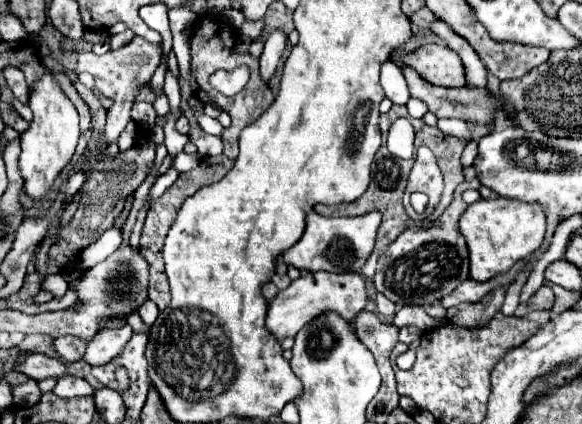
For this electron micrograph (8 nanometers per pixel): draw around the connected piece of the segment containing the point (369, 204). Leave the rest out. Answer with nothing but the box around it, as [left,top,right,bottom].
[312,144,414,256]

